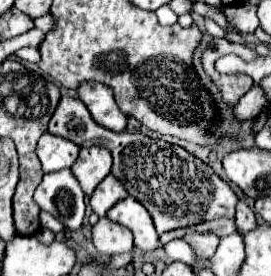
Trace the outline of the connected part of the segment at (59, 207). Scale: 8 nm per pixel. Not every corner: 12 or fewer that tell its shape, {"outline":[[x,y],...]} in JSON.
{"outline":[[70,169],[46,173],[34,191],[66,229],[82,227],[84,193]]}

